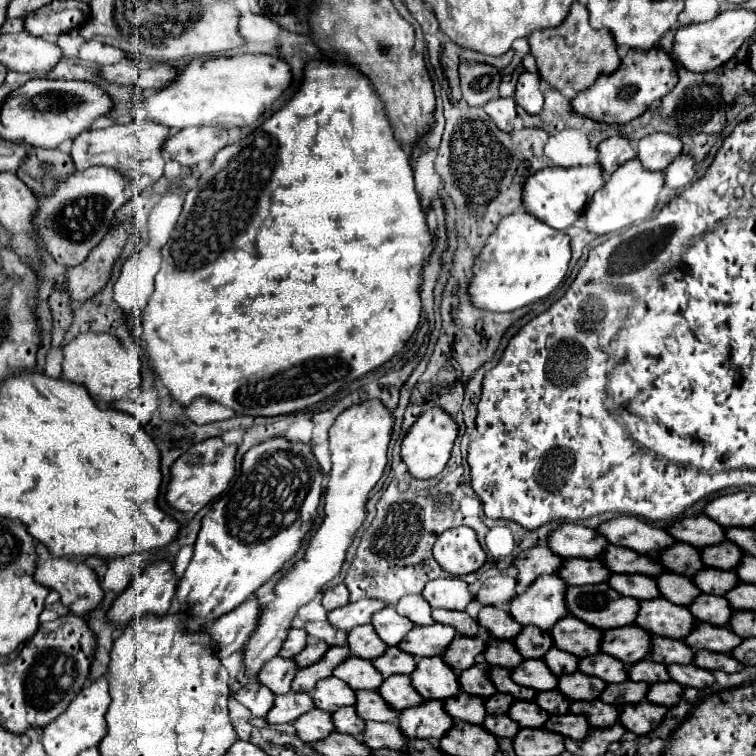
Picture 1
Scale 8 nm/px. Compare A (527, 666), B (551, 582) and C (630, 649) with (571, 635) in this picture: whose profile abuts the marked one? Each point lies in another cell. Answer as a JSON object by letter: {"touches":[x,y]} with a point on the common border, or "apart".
{"A":"apart","B":{"touches":[557,621]},"C":{"touches":[601,641]}}

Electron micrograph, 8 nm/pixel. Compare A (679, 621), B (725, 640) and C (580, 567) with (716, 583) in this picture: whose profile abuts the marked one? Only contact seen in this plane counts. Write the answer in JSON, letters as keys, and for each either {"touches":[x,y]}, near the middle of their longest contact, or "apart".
{"A":"apart","B":"apart","C":"apart"}

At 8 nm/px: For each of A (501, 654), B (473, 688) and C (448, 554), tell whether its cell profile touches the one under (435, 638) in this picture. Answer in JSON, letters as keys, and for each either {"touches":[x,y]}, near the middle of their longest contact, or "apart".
{"A":"apart","B":"apart","C":"apart"}

